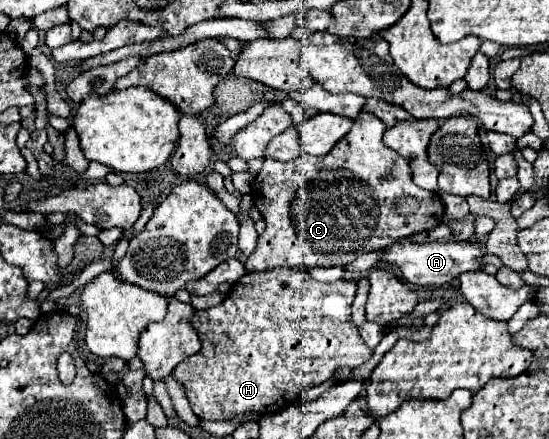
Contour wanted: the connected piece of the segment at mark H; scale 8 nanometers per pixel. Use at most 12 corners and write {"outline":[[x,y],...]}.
{"outline":[[249,272],[173,372],[201,420],[275,414],[371,358],[355,280]]}

